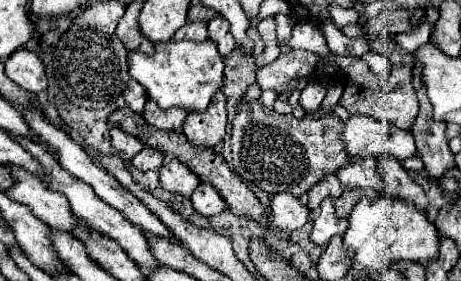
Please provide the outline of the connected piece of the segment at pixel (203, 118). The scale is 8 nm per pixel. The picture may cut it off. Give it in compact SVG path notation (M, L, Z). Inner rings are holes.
M217 92L205 112L201 112L201 114L191 112L187 116L183 134L189 138L189 142L193 142L193 146L213 148L223 140L225 124L227 124L225 96L221 92Z

